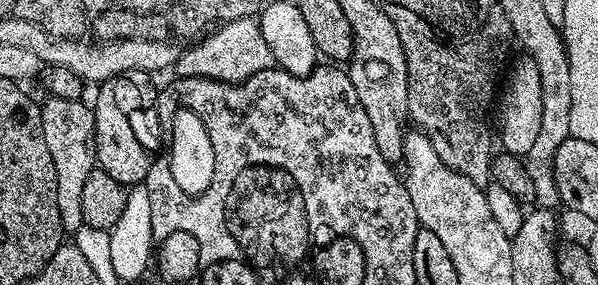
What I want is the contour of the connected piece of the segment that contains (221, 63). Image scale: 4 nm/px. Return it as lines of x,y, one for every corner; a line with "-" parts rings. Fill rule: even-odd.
255,16
225,21
215,31
209,32
193,45
196,46
188,50
185,48
177,59
174,66
176,77
209,77
211,81
235,83
244,81
263,69
271,69
274,65
270,48
262,37
260,23

